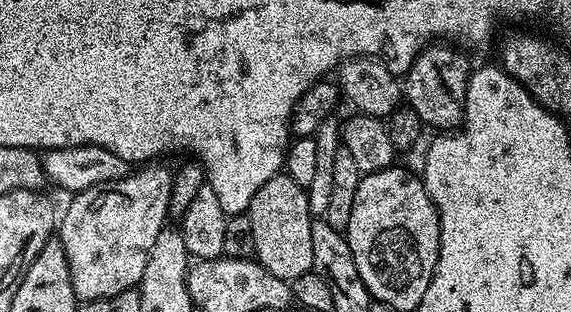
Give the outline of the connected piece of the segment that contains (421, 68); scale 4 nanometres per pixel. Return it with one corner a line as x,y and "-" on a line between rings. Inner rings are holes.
430,44
418,52
417,59
403,75
404,101
426,127
438,126
438,131
449,132
465,121
465,89
471,65
460,52
453,44

